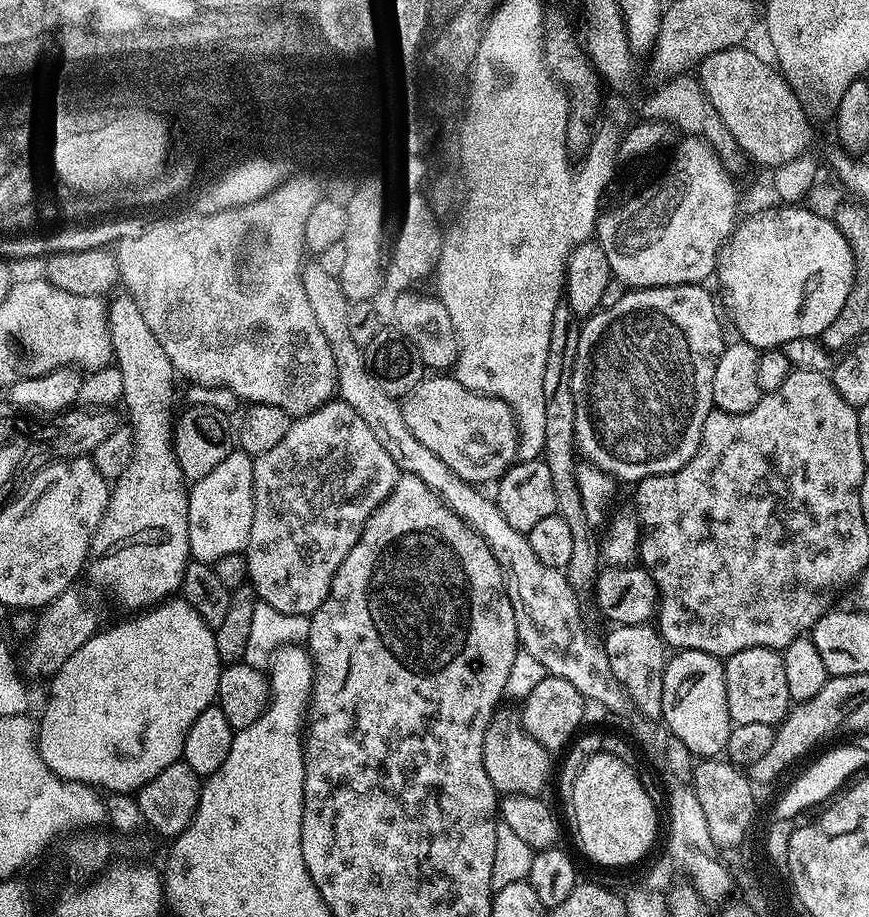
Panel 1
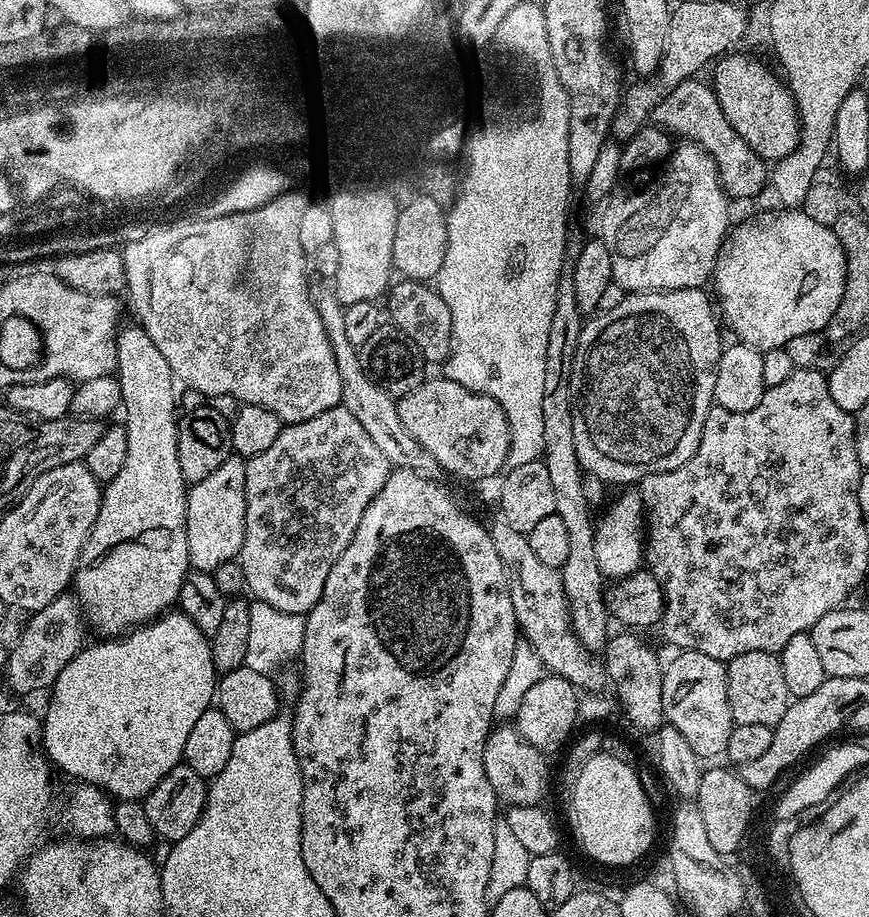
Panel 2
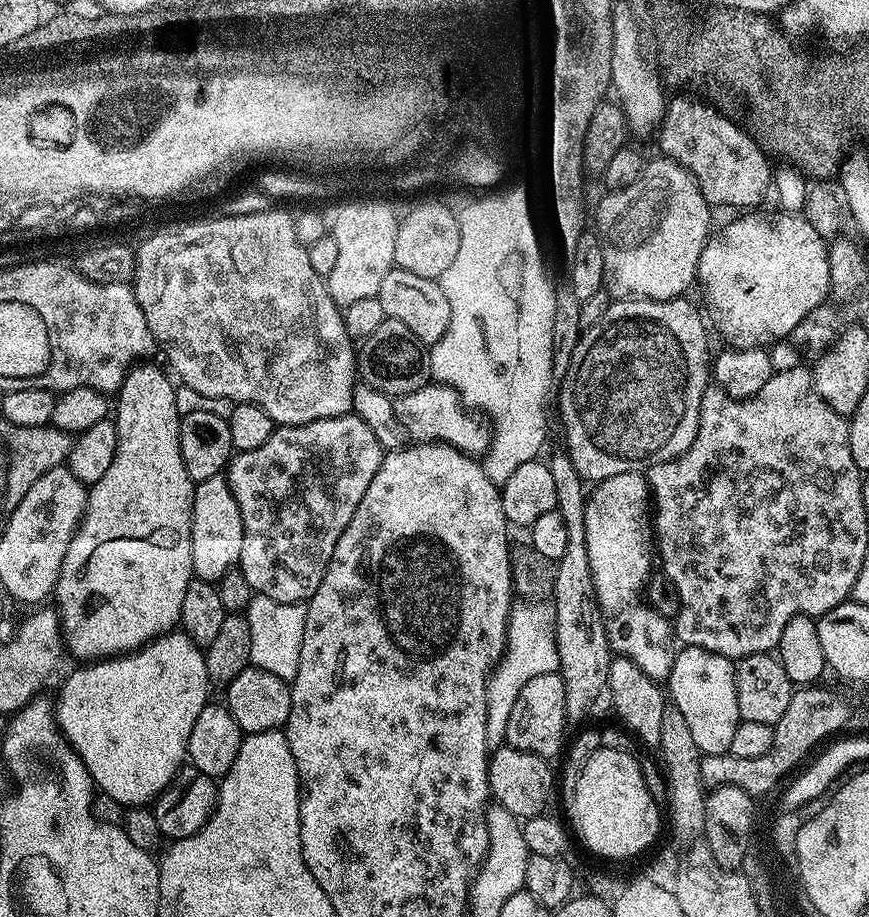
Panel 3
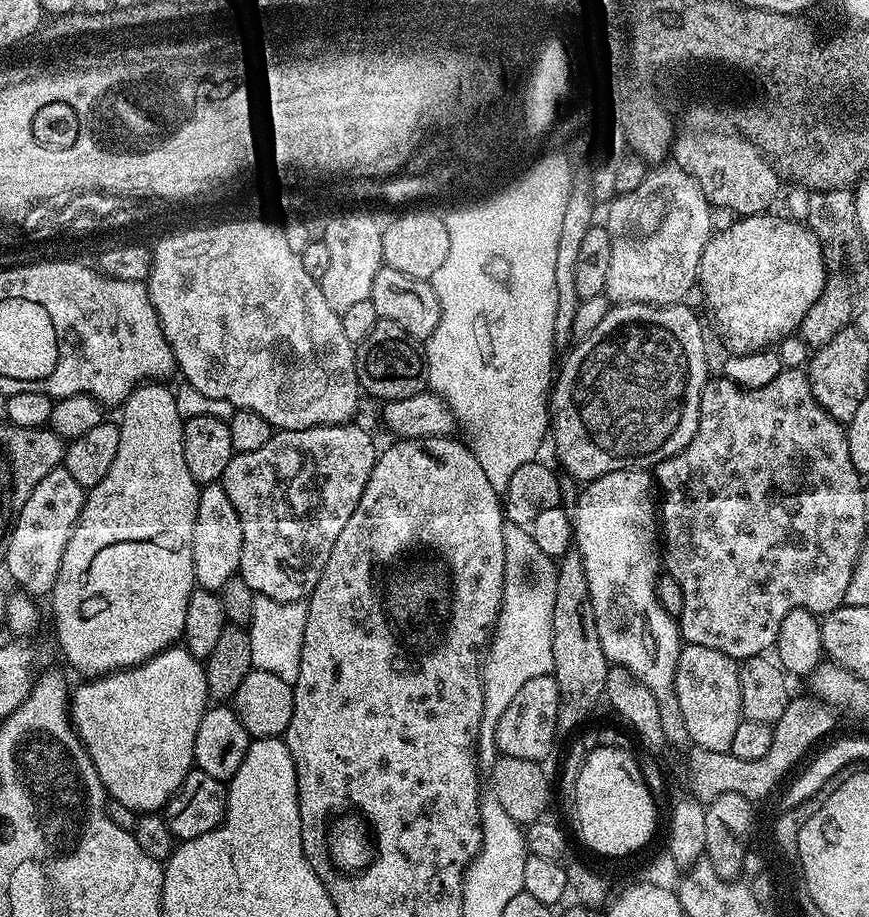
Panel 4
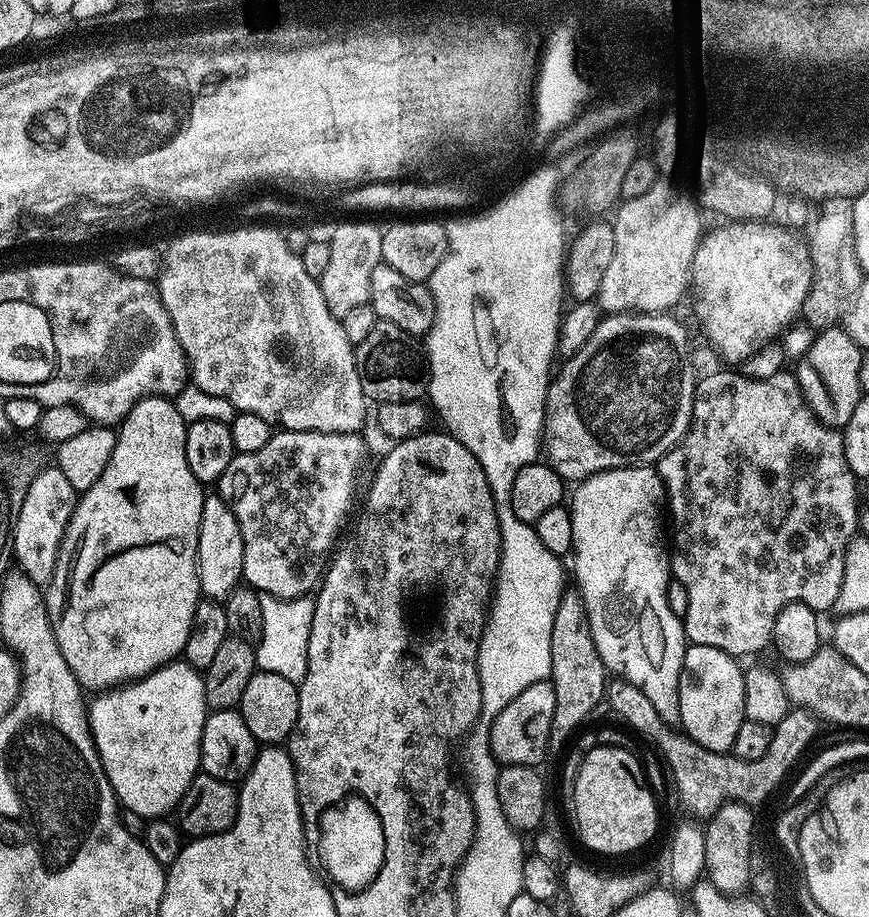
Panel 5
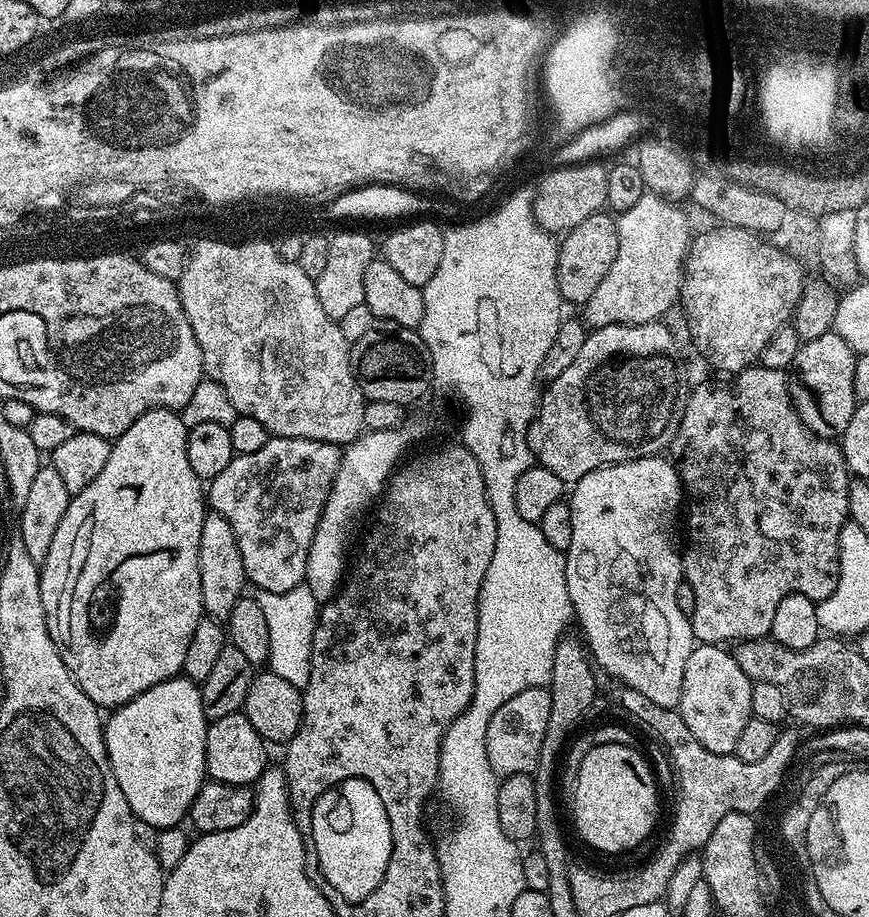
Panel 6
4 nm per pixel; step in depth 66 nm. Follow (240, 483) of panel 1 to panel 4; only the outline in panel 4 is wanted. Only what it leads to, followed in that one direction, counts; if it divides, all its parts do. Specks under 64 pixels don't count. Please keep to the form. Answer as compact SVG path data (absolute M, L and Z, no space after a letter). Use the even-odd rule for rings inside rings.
M223 483L203 485L194 526L194 574L197 585L219 593L239 573L241 558L242 522L238 522L238 510L234 510Z

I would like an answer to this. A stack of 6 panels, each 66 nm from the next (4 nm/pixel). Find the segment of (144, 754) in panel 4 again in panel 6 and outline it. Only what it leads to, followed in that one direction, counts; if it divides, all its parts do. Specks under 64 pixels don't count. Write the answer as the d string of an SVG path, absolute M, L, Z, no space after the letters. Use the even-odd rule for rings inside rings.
M183 674L173 676L161 684L150 686L130 702L120 705L109 716L112 717L109 720L107 717L104 724L104 745L114 770L114 778L118 778L118 786L122 786L122 794L126 794L126 802L133 816L157 829L183 825L192 811L198 790L206 783L204 759L210 722L202 710L200 685Z

